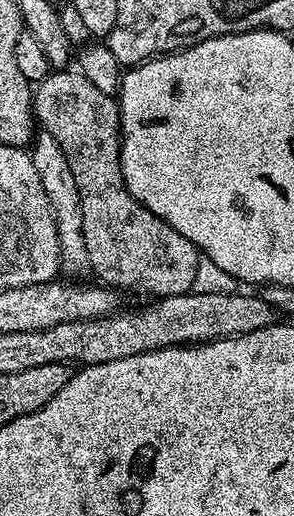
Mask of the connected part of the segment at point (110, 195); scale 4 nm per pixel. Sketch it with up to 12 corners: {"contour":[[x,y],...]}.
{"contour":[[80,71],[36,86],[79,187],[96,280],[183,295],[199,250],[125,189],[118,102]]}

